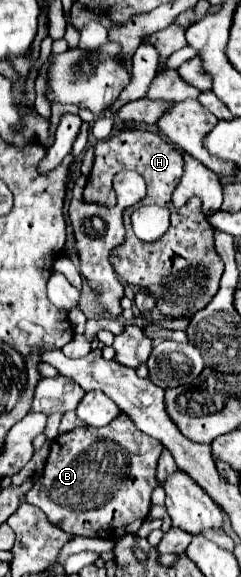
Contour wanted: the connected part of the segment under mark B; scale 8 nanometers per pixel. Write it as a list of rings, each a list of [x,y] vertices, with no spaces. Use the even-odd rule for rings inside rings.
[[[121,414],[111,426],[103,428],[75,428],[67,434],[59,434],[53,444],[51,452],[43,470],[43,476],[31,492],[27,494],[27,502],[41,508],[49,522],[69,536],[87,536],[87,538],[111,538],[119,540],[123,534],[135,534],[141,524],[147,518],[147,512],[151,508],[151,492],[159,486],[155,468],[159,458],[159,446],[161,442],[155,442],[155,438],[143,434],[135,428],[135,424]]]

